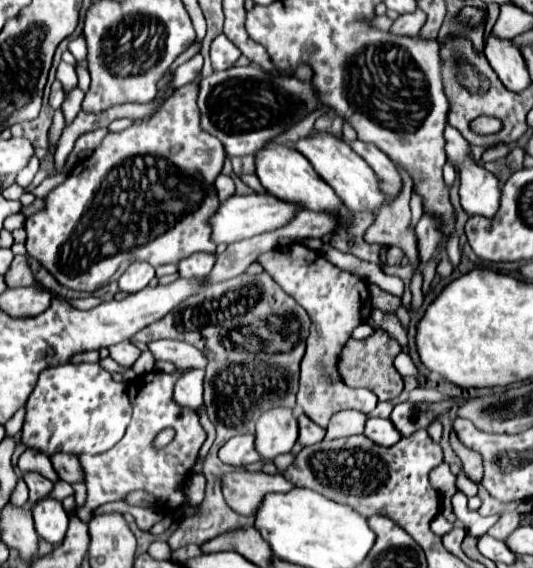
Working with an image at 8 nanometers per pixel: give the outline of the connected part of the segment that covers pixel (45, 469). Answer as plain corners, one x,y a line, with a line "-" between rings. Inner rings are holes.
27,447
27,449
21,453
17,465
19,465
21,471
37,471
37,473
43,473
43,477
47,477
47,479
53,481
53,483
59,479
57,473
55,473
53,467
51,467
49,457
47,457
45,453
37,451
37,449
29,449
29,447

